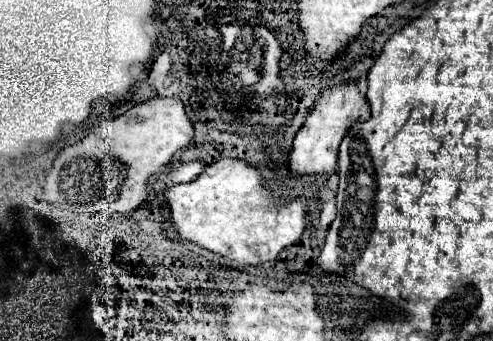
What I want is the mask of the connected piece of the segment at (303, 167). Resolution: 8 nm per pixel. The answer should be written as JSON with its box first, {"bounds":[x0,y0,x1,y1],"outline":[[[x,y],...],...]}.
{"bounds":[289,80,369,174],"outline":[[[357,80],[343,82],[343,84],[321,90],[319,96],[315,98],[313,108],[309,110],[305,118],[305,124],[299,128],[293,140],[291,160],[289,160],[291,172],[295,174],[333,174],[335,164],[337,164],[339,144],[345,132],[351,128],[353,122],[367,120],[367,118],[369,118],[369,102],[365,94],[361,92],[361,86]]]}

